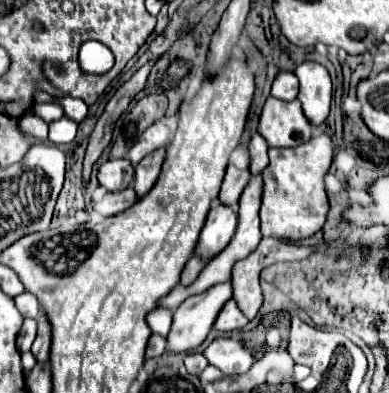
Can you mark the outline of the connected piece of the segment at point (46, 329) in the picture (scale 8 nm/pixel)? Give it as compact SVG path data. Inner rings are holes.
M41 311L39 315L39 329L37 329L37 337L35 337L35 343L31 347L31 353L33 357L37 359L37 363L41 361L47 361L49 359L49 349L51 349L51 325L45 317L45 313Z

